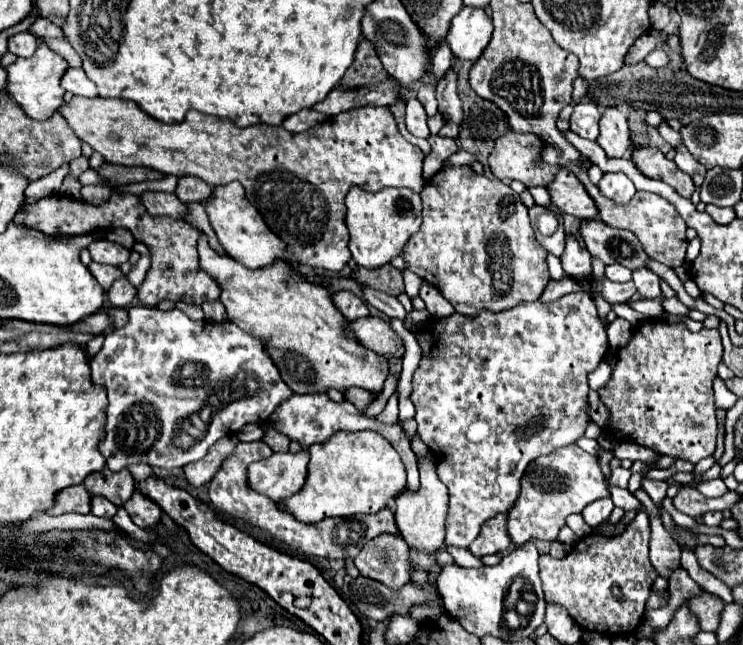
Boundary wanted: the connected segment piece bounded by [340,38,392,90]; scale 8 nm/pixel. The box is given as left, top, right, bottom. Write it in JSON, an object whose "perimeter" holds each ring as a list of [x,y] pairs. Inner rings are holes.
{"perimeter":[[[364,38],[356,50],[356,62],[352,64],[352,70],[348,70],[348,74],[344,74],[344,78],[340,80],[340,88],[356,90],[356,88],[386,82],[386,80],[392,80],[392,78],[384,70],[372,42]]]}

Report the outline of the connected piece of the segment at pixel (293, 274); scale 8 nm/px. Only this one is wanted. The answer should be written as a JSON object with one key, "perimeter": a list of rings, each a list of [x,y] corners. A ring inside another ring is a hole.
{"perimeter":[[[202,230],[198,234],[200,268],[218,282],[222,290],[220,302],[226,306],[228,320],[264,342],[264,350],[272,356],[272,362],[292,392],[326,392],[328,388],[344,392],[348,386],[360,386],[372,392],[382,390],[388,376],[388,360],[356,346],[352,338],[340,334],[346,318],[336,310],[324,286],[300,276],[286,260],[250,270],[232,256],[214,252],[206,234]]]}

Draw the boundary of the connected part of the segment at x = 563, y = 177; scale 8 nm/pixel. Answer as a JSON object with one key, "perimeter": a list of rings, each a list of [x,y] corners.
{"perimeter":[[[562,168],[560,174],[556,174],[552,186],[548,186],[548,192],[552,196],[552,206],[556,206],[560,212],[572,214],[580,220],[598,218],[596,202],[590,198],[574,172]]]}

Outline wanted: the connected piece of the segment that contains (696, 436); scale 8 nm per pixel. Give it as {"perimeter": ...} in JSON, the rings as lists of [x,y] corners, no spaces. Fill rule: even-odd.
{"perimeter":[[[646,320],[632,332],[632,340],[618,350],[618,364],[612,372],[606,388],[598,390],[600,398],[608,410],[612,410],[612,426],[608,426],[610,434],[618,440],[630,438],[636,444],[648,446],[660,454],[676,456],[698,464],[702,458],[712,456],[716,450],[716,406],[712,380],[716,376],[718,364],[722,362],[722,340],[718,330],[690,332],[682,324],[666,324],[664,320]]]}

